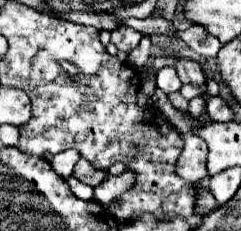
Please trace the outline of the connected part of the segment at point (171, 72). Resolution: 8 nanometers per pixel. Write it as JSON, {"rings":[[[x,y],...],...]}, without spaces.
{"rings":[[[165,65],[163,69],[157,71],[157,87],[159,87],[163,93],[167,93],[167,95],[169,95],[169,93],[175,93],[175,91],[181,89],[181,85],[183,85],[183,83],[179,81],[173,65]]]}

